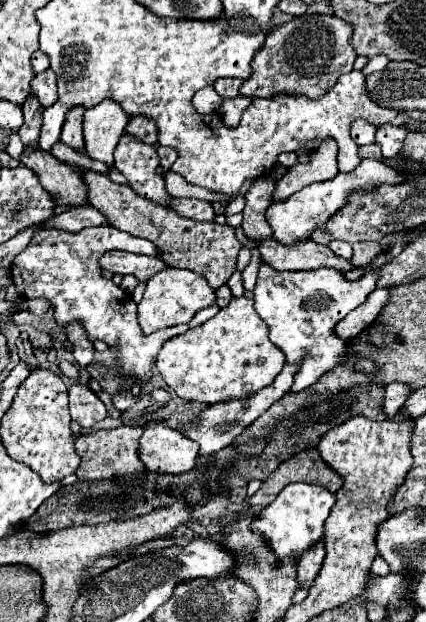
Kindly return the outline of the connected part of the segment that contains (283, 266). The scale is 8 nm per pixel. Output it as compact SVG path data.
M266 239L260 241L258 251L262 255L262 261L266 261L272 269L278 271L306 271L320 267L332 267L338 271L354 269L354 265L348 259L334 255L330 247L318 245L312 239L294 247L280 245L276 239Z

